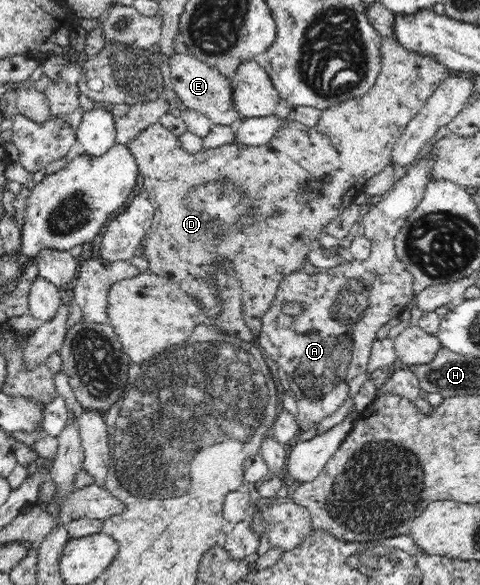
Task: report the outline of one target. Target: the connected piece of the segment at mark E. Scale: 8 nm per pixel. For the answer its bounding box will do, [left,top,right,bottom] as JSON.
[168,53,241,126]

